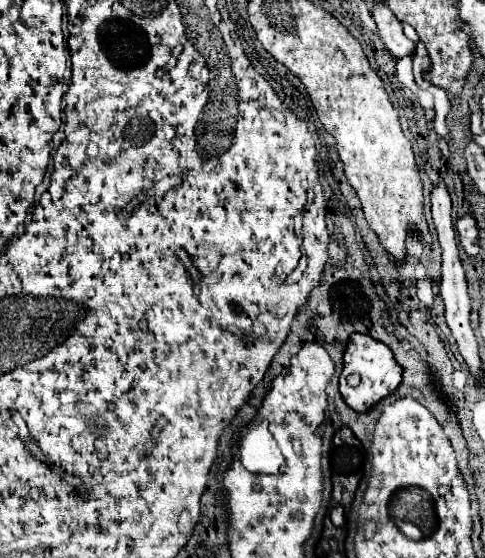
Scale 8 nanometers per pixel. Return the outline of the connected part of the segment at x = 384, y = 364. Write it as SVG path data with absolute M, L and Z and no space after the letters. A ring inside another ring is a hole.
M355 333L355 337L349 339L347 351L343 355L343 373L339 377L339 391L341 391L345 403L351 409L355 409L359 413L367 413L381 399L389 397L401 385L401 381L403 381L403 369L395 361L391 349L385 343L381 343L381 341L377 341L377 339L369 337L369 335L363 335L363 333ZM349 373L359 373L361 375L361 383L357 387L351 387L347 383Z

